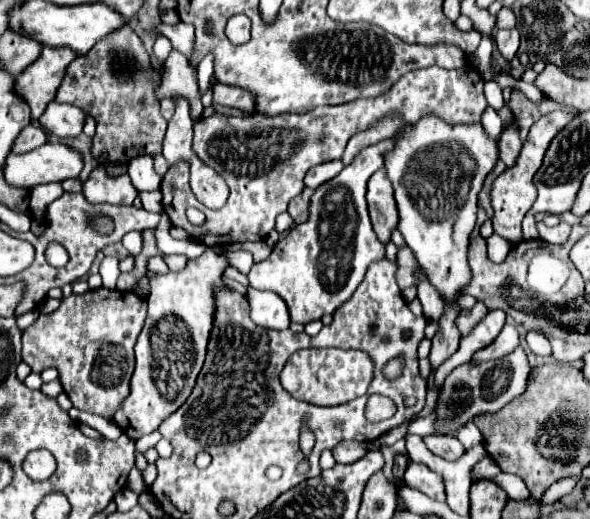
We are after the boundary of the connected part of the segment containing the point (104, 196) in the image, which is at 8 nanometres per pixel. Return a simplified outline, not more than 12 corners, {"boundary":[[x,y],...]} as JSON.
{"boundary":[[102,165],[82,193],[88,203],[122,205],[138,195],[128,175],[108,179]]}

